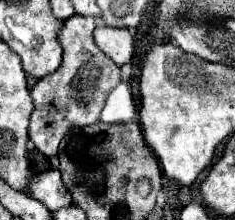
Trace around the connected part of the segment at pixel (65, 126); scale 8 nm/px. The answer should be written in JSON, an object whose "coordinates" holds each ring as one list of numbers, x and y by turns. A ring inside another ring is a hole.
{"coordinates":[[71,16,65,20,63,30,59,32,59,42,63,46,63,64,57,72,47,78,41,78,33,90,31,98,35,110,31,114,29,136,39,152,45,156,55,156,59,150,59,142,63,136,79,126,95,124,101,116,107,94,121,80,119,66,99,50,93,42,93,30,97,26,97,18,93,16]]}

